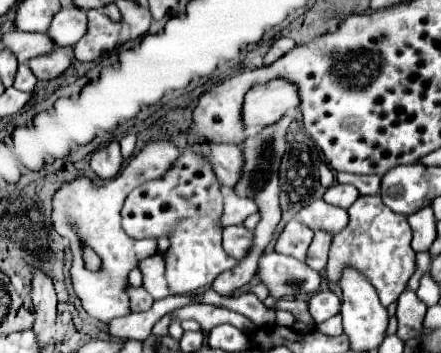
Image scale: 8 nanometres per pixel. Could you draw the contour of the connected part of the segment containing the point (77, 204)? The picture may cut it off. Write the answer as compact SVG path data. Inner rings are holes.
M149 141L139 155L131 157L131 161L121 169L117 177L105 183L93 183L89 179L75 179L63 185L53 197L53 227L59 235L71 241L73 251L73 267L71 267L71 281L75 295L79 297L83 309L99 319L109 323L115 317L125 317L131 313L129 309L129 295L127 295L127 275L137 263L149 255L155 255L155 239L151 241L137 241L129 239L121 227L121 207L131 189L137 185L159 179L177 159L179 149L173 141ZM83 247L91 247L101 259L101 271L85 271L83 261Z

